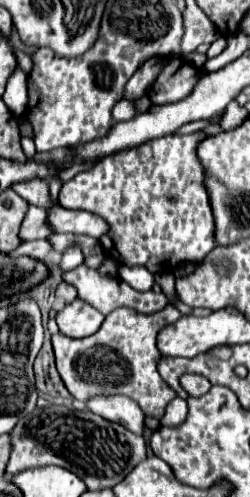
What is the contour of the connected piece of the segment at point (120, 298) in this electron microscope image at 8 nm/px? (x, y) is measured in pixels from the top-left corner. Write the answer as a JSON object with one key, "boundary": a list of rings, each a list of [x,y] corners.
{"boundary":[[[80,264],[78,268],[74,268],[74,270],[70,270],[70,272],[64,272],[62,278],[64,278],[64,282],[72,284],[72,286],[78,290],[78,298],[82,298],[84,302],[92,304],[92,306],[98,308],[102,314],[110,314],[112,310],[122,308],[122,306],[150,314],[150,312],[158,312],[160,308],[164,308],[164,306],[168,304],[168,300],[166,300],[166,296],[164,296],[162,292],[154,292],[154,290],[138,292],[138,290],[130,288],[128,284],[124,284],[124,280],[112,278],[112,276],[102,276],[98,270],[86,266],[86,264]]]}

